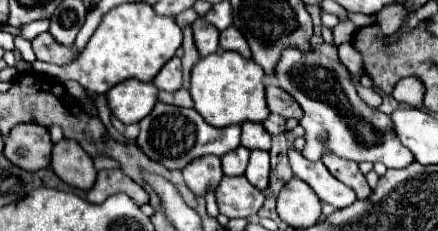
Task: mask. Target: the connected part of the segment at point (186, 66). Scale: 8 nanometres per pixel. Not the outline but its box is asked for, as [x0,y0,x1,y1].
[182,25,200,87]

